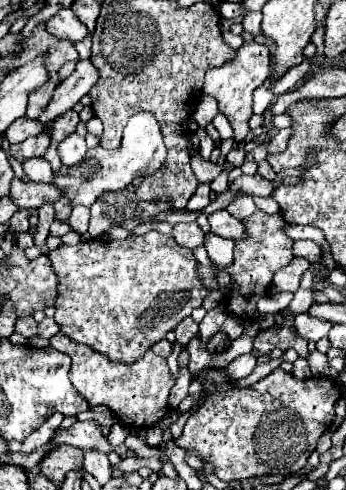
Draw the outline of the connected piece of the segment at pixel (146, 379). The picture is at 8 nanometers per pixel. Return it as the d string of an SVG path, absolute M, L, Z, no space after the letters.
M63 333L53 335L49 343L53 349L63 351L71 357L73 363L69 379L91 407L95 405L109 407L129 427L151 427L167 413L167 397L171 387L175 385L175 379L167 367L167 361L155 355L151 349L135 363L117 363L101 355L99 351L93 351L91 347L73 343L73 339L69 339Z

